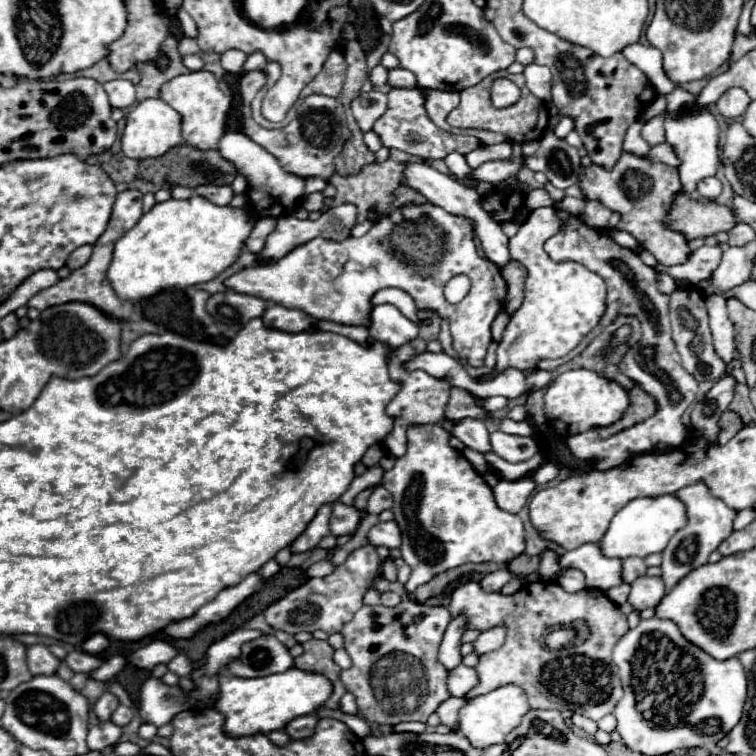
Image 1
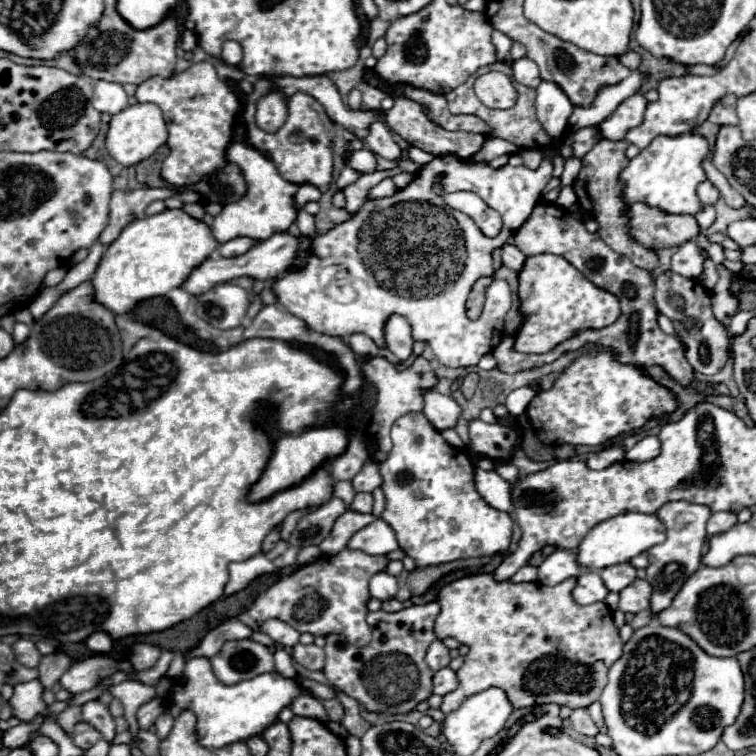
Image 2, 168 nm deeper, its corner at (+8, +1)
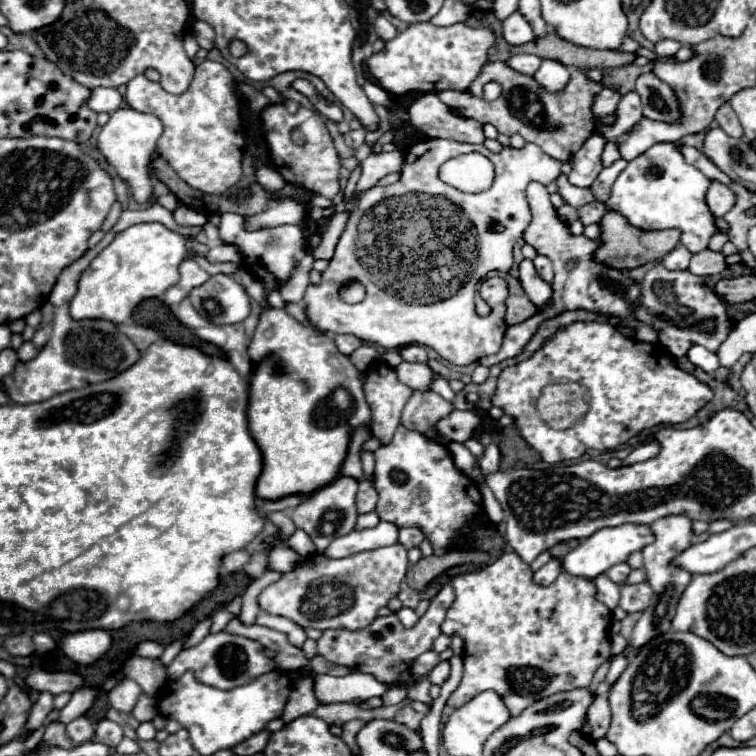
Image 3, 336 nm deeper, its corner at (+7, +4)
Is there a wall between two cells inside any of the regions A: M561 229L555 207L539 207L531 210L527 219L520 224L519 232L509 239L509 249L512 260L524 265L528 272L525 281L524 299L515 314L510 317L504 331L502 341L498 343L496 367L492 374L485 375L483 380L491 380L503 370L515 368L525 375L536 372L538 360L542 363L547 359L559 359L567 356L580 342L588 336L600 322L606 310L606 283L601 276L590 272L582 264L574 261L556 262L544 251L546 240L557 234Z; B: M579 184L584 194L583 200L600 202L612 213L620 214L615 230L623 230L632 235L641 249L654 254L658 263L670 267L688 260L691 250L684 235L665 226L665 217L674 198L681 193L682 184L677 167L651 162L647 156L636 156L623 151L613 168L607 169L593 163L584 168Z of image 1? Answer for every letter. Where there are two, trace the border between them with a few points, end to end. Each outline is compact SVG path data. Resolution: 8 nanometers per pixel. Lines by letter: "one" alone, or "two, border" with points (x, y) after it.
A: one
B: one

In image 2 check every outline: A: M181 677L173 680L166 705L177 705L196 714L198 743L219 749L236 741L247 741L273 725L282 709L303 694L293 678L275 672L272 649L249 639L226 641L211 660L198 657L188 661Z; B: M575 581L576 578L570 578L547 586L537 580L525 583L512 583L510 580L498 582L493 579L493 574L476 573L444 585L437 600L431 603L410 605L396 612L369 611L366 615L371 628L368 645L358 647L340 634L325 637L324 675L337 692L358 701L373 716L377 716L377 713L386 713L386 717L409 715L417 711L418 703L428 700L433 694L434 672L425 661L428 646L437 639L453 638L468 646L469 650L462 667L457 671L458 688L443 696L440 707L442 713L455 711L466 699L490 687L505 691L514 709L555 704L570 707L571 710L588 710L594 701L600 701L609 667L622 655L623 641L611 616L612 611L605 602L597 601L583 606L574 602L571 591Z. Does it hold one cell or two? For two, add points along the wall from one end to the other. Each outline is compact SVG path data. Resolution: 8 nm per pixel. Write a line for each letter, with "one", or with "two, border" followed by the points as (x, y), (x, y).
A: two, border (211, 660), (210, 664), (213, 673), (226, 684), (234, 684), (263, 672), (274, 672)
B: two, border (437, 600), (436, 602), (440, 609), (432, 630), (438, 638)

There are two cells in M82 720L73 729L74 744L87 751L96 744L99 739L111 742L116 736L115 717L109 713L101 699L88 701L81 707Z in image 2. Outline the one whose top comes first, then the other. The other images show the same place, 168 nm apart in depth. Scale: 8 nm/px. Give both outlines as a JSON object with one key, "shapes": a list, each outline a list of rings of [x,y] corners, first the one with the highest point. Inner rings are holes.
{"shapes":[[[[101,699],[88,701],[81,707],[82,720],[90,723],[94,728],[98,729],[103,735],[104,740],[111,742],[116,736],[115,717],[109,713],[109,707],[106,707]]],[[[83,720],[74,727],[72,736],[74,744],[79,749],[83,749],[84,752],[93,747],[99,739],[103,738],[98,729]]]]}

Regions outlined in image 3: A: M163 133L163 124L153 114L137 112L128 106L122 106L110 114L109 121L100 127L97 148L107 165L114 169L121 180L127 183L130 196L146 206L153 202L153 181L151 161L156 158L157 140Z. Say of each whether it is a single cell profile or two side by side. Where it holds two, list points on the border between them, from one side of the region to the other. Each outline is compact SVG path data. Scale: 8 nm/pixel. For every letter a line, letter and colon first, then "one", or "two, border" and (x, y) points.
A: one

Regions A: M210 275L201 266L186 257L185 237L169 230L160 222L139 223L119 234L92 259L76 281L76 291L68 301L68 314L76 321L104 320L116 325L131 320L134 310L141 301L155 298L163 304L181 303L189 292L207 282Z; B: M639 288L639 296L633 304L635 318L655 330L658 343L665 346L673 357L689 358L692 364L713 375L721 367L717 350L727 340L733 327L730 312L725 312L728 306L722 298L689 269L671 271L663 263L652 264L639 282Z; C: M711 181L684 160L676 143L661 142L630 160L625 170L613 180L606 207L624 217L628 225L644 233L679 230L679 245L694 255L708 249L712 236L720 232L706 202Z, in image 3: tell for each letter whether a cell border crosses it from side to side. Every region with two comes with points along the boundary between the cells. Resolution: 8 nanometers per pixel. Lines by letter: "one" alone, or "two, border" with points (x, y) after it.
A: two, border (186, 257), (178, 265), (179, 276), (177, 280), (159, 298)
B: two, border (715, 353), (702, 345), (694, 344), (688, 350), (686, 357)
C: one

